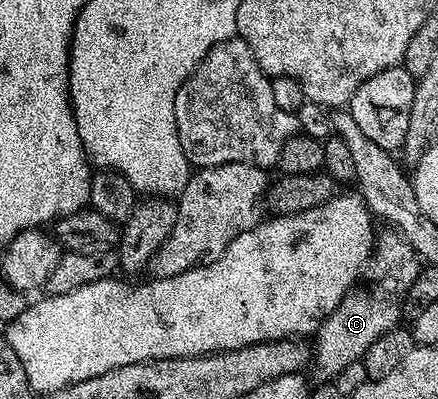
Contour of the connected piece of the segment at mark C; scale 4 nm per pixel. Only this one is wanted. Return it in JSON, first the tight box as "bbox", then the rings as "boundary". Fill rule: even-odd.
{"bbox":[313,230,421,381],"boundary":[[[394,230],[383,231],[376,235],[375,247],[371,250],[371,259],[368,260],[365,269],[367,296],[363,296],[362,287],[352,288],[347,293],[347,297],[337,306],[337,310],[333,310],[333,314],[325,317],[323,323],[319,325],[314,333],[313,369],[315,368],[316,381],[334,381],[335,377],[341,374],[341,370],[345,370],[345,366],[362,360],[365,350],[369,350],[369,346],[373,346],[373,342],[377,342],[377,338],[381,338],[381,334],[400,327],[401,321],[404,319],[403,303],[405,302],[405,294],[409,294],[409,286],[413,286],[413,281],[417,279],[421,261],[418,254],[413,250],[413,246],[409,246],[409,242],[398,232]]]}

